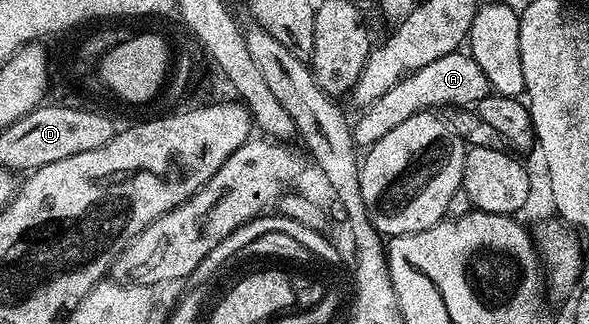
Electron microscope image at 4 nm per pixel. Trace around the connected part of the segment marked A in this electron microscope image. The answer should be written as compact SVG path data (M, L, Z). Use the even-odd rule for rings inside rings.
M469 52L449 53L433 63L428 63L428 67L420 67L414 73L401 77L391 89L380 95L380 99L376 99L376 103L365 106L361 110L362 118L358 122L355 120L352 125L355 146L372 146L381 137L388 135L392 127L400 127L404 119L417 113L437 110L437 105L474 107L480 99L490 96L491 92L484 71L480 71L476 59L471 57Z

